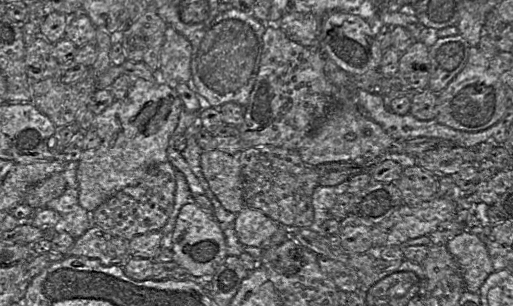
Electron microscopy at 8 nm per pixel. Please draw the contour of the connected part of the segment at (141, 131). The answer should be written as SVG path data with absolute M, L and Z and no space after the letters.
M172 82L135 83L125 98L105 108L84 132L76 178L78 201L90 214L127 186L137 185L147 171L168 161L168 141L174 132L183 102Z

